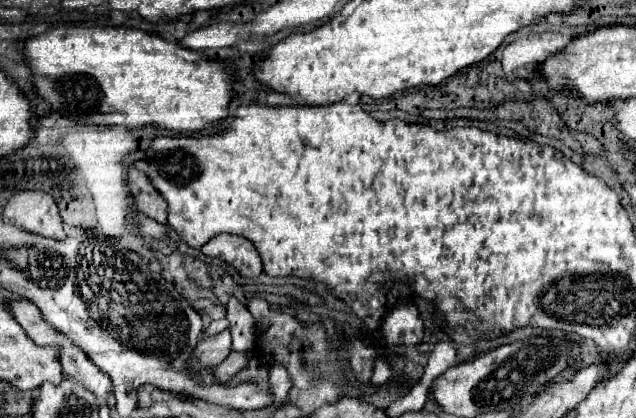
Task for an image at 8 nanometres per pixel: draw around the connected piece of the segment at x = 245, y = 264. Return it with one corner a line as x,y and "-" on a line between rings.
218,234
208,242
206,248
202,248
204,256
216,256
234,266
242,276
256,278
262,272
262,258
254,246
254,242
232,236
232,234

